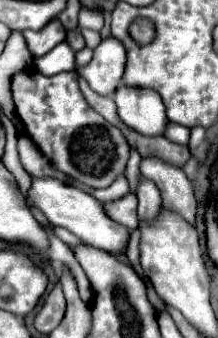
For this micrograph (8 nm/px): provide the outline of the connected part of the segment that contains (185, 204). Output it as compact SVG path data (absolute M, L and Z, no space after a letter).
M142 157L140 171L144 177L152 179L162 195L164 207L180 213L186 221L194 225L196 199L192 193L192 183L180 167L166 163L160 157Z

